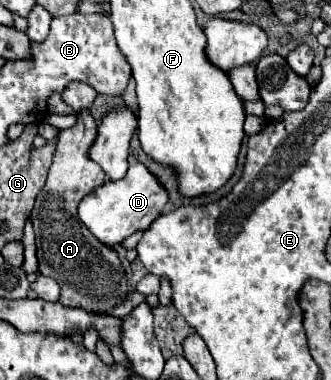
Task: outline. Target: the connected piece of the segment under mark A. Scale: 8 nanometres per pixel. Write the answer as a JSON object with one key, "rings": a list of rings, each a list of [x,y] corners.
{"rings":[[[89,110],[77,112],[75,126],[59,130],[57,152],[49,168],[47,184],[35,200],[31,222],[35,228],[39,272],[59,282],[61,302],[65,306],[79,306],[87,312],[103,314],[117,306],[129,288],[117,252],[109,246],[101,246],[101,242],[97,242],[97,238],[93,238],[93,234],[89,234],[89,230],[85,230],[77,218],[77,202],[81,202],[85,194],[93,192],[97,186],[101,186],[101,182],[105,182],[105,172],[101,166],[97,166],[87,156],[95,136],[97,122]]]}

